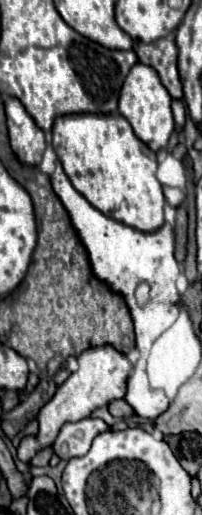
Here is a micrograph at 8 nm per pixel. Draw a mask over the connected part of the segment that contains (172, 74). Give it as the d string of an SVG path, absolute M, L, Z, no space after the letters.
M174 35L162 37L154 43L134 43L134 51L138 55L138 59L156 69L162 85L170 91L172 97L182 99L182 83L180 83L180 75L178 75L178 67L176 67L176 45L174 45Z

